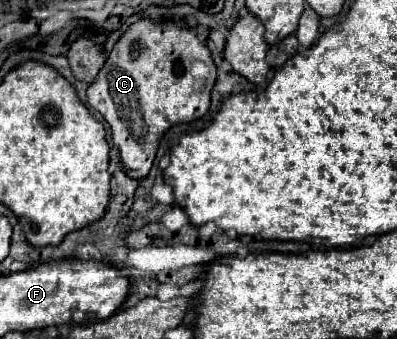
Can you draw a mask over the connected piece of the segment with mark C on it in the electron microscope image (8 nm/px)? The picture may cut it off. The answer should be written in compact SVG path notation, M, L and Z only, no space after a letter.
M141 19L133 23L127 33L115 43L105 67L99 71L95 83L87 89L87 101L109 123L113 133L111 139L119 149L123 171L131 179L139 181L149 175L163 133L177 123L191 123L195 119L201 119L209 111L213 85L215 81L211 53L207 45L197 39L197 33L193 29L183 29L173 23L153 23L149 19Z

